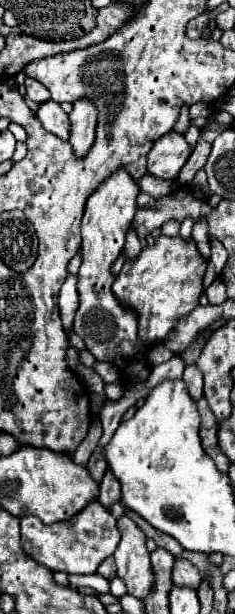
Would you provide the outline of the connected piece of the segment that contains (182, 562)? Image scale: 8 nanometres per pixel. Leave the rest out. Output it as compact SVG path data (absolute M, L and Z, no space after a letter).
M175 558L173 564L173 584L175 586L189 586L189 588L197 588L197 584L201 582L201 574L199 570L185 558Z

